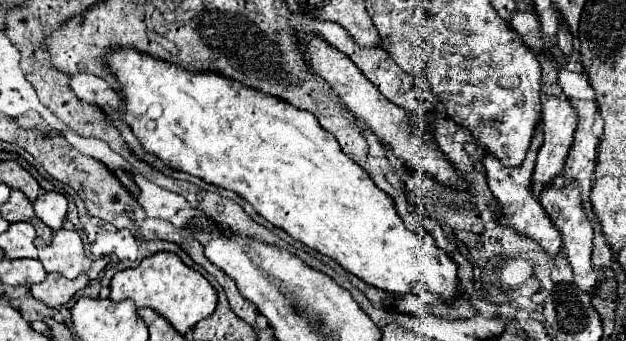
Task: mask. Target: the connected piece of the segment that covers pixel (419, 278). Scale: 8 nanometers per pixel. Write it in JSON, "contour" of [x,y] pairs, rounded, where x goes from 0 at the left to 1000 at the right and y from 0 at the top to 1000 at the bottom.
{"contour":[[[176,144],[176,155],[169,155],[169,196],[188,238],[185,267],[195,279],[198,302],[192,331],[195,355],[208,367],[227,431],[268,490],[380,566],[428,654],[534,760],[594,842],[633,865],[687,853],[716,871],[716,883],[732,859],[732,783],[725,765],[696,724],[687,683],[674,695],[645,666],[629,589],[597,543],[581,496],[550,455],[537,402],[514,378],[498,331],[470,320],[470,308],[444,296],[444,284],[393,261],[387,243],[374,255],[367,226],[348,214],[304,214],[288,191],[272,191],[272,179],[214,155],[214,144]]]}

